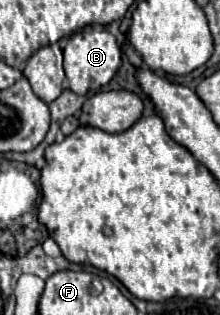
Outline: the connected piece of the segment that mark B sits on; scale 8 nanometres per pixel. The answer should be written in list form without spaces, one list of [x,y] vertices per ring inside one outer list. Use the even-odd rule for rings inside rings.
[[[84,27],[76,31],[68,43],[64,45],[64,71],[66,71],[66,85],[70,91],[78,95],[92,95],[98,93],[118,71],[122,57],[116,37],[100,27]]]

